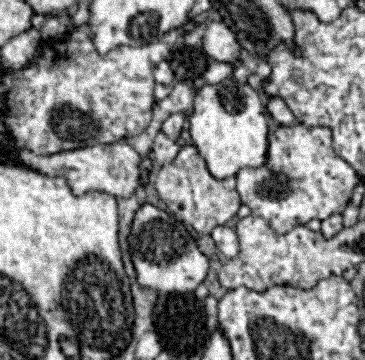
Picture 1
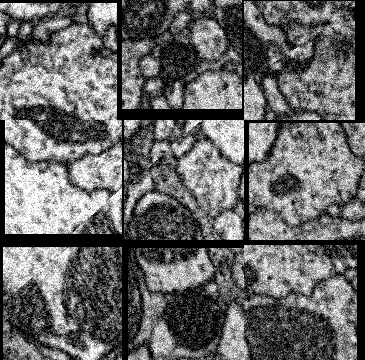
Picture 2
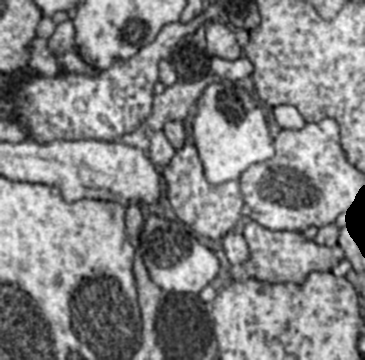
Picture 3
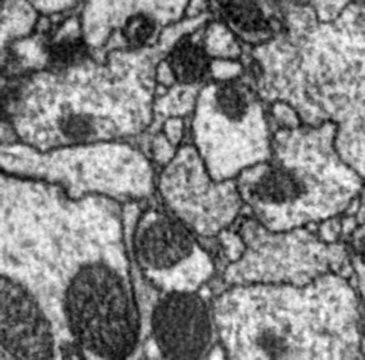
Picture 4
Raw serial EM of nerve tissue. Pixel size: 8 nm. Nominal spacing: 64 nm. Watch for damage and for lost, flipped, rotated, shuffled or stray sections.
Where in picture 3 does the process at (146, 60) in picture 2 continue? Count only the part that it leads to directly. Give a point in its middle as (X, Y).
(168, 75)

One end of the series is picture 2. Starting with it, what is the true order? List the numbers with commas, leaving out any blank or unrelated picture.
2, 1, 4, 3

